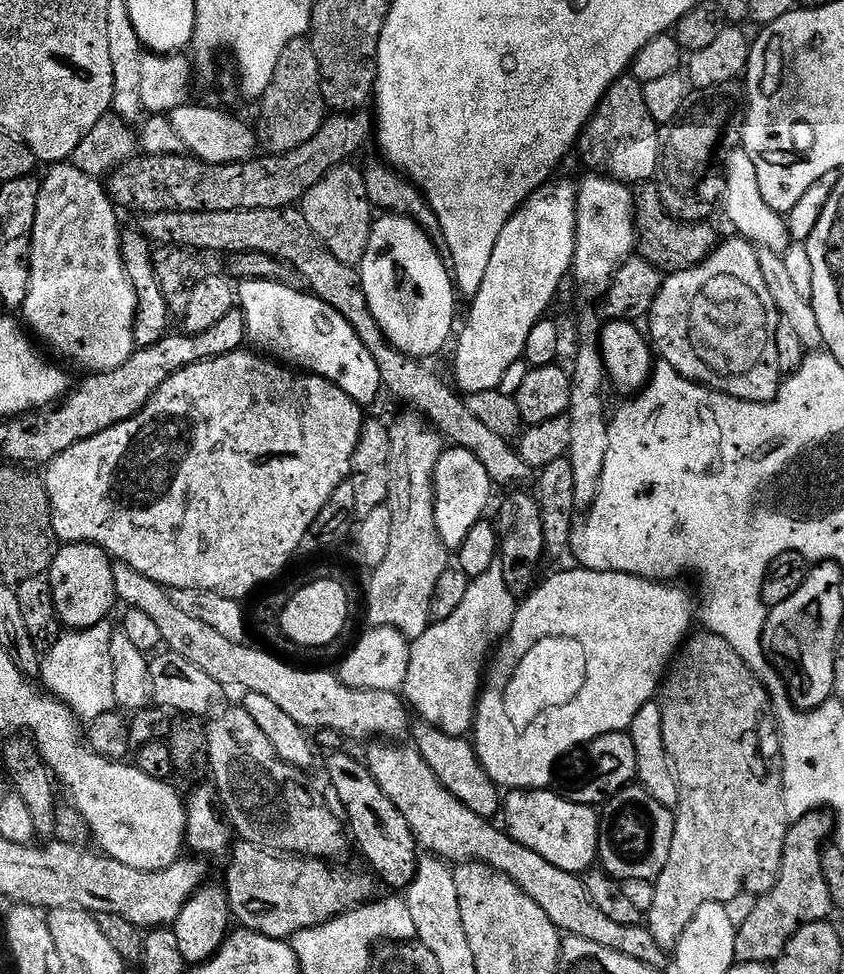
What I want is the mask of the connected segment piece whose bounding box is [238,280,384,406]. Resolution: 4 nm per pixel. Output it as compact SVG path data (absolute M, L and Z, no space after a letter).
M245 280L238 288L238 308L246 318L246 330L248 340L251 341L261 353L291 366L301 372L311 372L313 376L321 376L334 386L346 390L354 402L362 406L369 406L382 395L384 384L378 372L378 365L374 362L374 356L363 346L354 327L334 308L327 305L319 297L309 294L307 291L282 286L278 282L269 280Z

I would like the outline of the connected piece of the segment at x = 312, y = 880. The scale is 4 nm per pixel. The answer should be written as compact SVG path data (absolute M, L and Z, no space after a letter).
M243 842L231 845L227 860L228 873L222 884L228 893L233 917L241 920L247 931L269 936L272 940L288 940L302 930L325 924L343 912L351 912L377 899L378 880L368 870L336 868L340 866L333 866L326 860L277 854Z

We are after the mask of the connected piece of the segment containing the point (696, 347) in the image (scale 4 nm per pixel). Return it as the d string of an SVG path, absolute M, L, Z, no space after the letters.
M747 238L735 239L721 239L716 249L698 266L665 275L662 290L646 320L647 331L659 359L674 366L674 370L687 380L694 380L739 400L765 404L780 393L782 383L776 341L782 317L766 286L766 278L762 276L757 245Z

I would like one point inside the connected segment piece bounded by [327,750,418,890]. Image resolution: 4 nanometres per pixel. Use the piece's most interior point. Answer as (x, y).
(376, 825)

